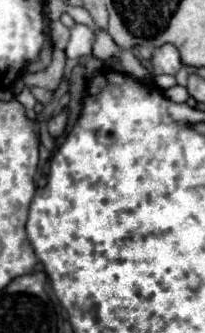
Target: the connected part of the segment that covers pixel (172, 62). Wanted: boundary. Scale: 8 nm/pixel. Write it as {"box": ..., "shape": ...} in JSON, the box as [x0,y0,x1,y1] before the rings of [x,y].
{"box":[149,43,183,75],"shape":[[[169,43],[153,49],[149,61],[153,67],[153,75],[175,75],[183,67],[179,59],[179,51]]]}

